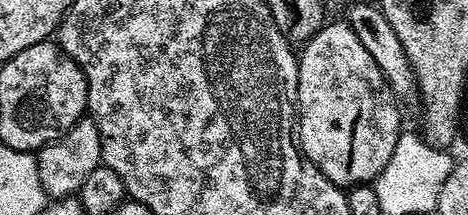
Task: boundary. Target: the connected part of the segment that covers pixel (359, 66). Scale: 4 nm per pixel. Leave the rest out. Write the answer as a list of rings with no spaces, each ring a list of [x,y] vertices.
[[[347,22],[341,24],[326,23],[318,32],[304,41],[302,50],[299,52],[297,62],[297,103],[295,105],[295,139],[300,147],[301,155],[306,160],[310,160],[317,169],[320,170],[333,184],[342,190],[349,190],[352,184],[365,184],[376,181],[377,175],[387,166],[387,162],[391,158],[391,154],[397,145],[397,139],[401,137],[403,125],[401,125],[401,112],[397,109],[399,104],[398,97],[394,96],[389,83],[385,81],[385,75],[379,70],[379,66],[375,66],[375,58],[371,58],[371,54],[367,54],[363,42],[359,42],[359,38],[355,36],[355,30],[351,30],[351,26]]]

